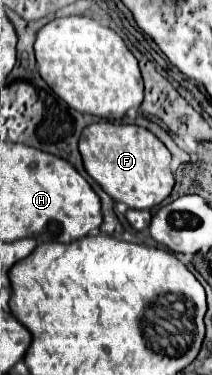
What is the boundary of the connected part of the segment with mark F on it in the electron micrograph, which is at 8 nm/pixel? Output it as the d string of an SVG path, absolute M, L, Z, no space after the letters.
M110 120L91 123L81 133L79 151L89 177L97 181L111 199L125 203L129 209L151 209L159 205L165 197L169 197L175 185L169 169L171 153L151 131L143 127Z

